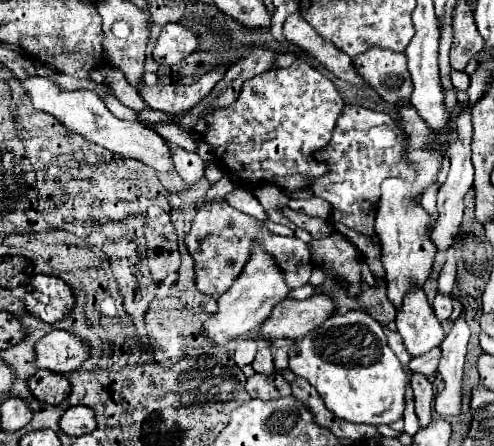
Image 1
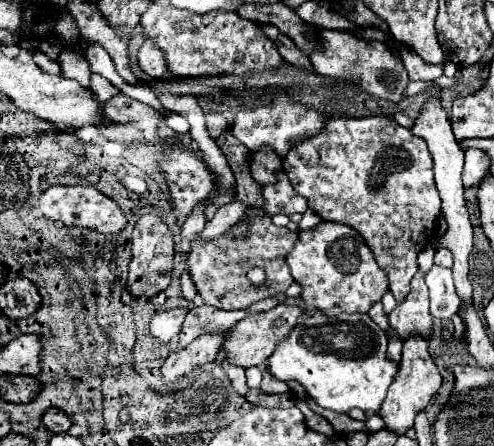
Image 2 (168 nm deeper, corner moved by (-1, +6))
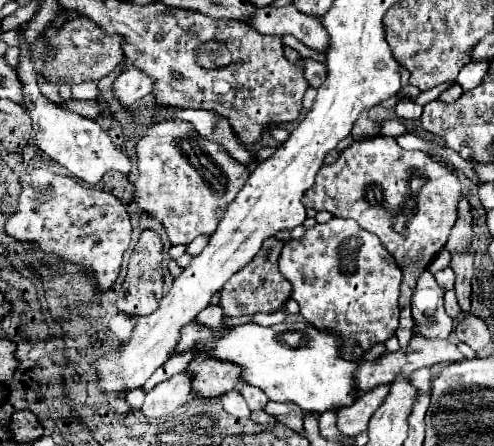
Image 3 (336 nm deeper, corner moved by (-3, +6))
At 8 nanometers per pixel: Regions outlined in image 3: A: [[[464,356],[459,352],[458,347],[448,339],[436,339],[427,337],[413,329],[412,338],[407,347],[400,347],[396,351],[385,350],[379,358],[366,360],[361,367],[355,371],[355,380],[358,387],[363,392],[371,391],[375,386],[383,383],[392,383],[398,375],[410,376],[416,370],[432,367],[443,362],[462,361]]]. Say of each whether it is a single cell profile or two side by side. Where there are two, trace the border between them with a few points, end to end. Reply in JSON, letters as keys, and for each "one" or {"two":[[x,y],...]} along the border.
{"A":"one"}

